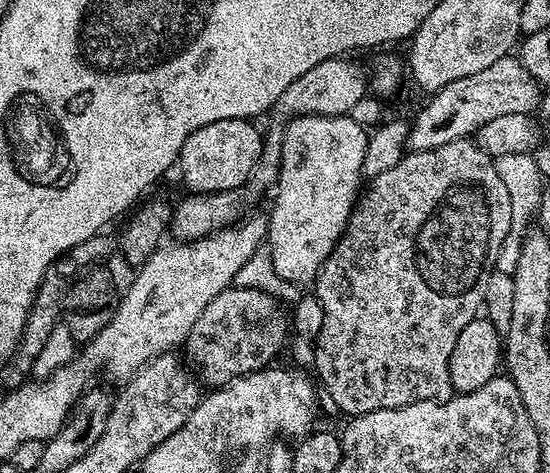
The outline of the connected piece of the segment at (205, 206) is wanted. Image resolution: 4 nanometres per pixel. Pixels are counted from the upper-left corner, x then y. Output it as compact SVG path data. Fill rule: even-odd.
M279 128L272 129L264 137L264 149L260 153L260 161L256 165L254 176L248 184L230 191L221 193L201 193L199 195L185 196L185 201L175 206L170 226L173 238L186 241L196 241L199 237L206 237L209 233L216 232L217 229L226 229L235 226L237 222L245 216L247 205L252 205L260 197L260 192L264 188L275 186L278 180L278 170L280 167L280 142L282 133Z

